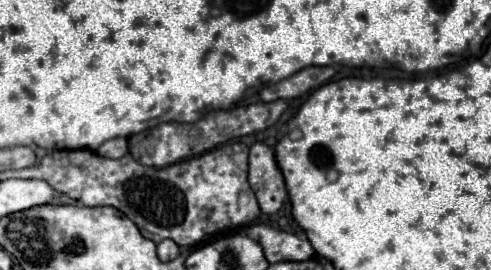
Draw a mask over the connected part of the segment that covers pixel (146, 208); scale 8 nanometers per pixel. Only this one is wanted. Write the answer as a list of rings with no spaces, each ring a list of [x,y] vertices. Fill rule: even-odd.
[[[244,142],[224,144],[198,158],[188,158],[168,168],[142,166],[130,154],[118,160],[110,160],[98,156],[92,150],[52,150],[42,158],[38,168],[18,170],[16,178],[46,180],[56,192],[66,194],[84,206],[114,206],[124,212],[154,244],[170,238],[178,246],[196,246],[208,234],[216,234],[222,228],[244,226],[246,222],[252,222],[260,216],[258,200],[248,184],[248,146]]]

